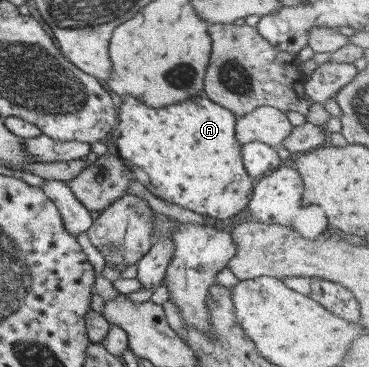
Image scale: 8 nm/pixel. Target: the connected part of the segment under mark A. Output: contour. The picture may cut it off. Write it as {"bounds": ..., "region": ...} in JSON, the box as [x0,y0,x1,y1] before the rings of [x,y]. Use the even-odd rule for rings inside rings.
{"bounds":[110,96,254,221],"region":[[[197,96],[165,108],[147,108],[133,98],[123,98],[119,122],[110,136],[118,158],[153,196],[210,221],[223,220],[246,208],[254,185],[241,162],[241,144],[235,140],[236,117],[212,100]]]}

